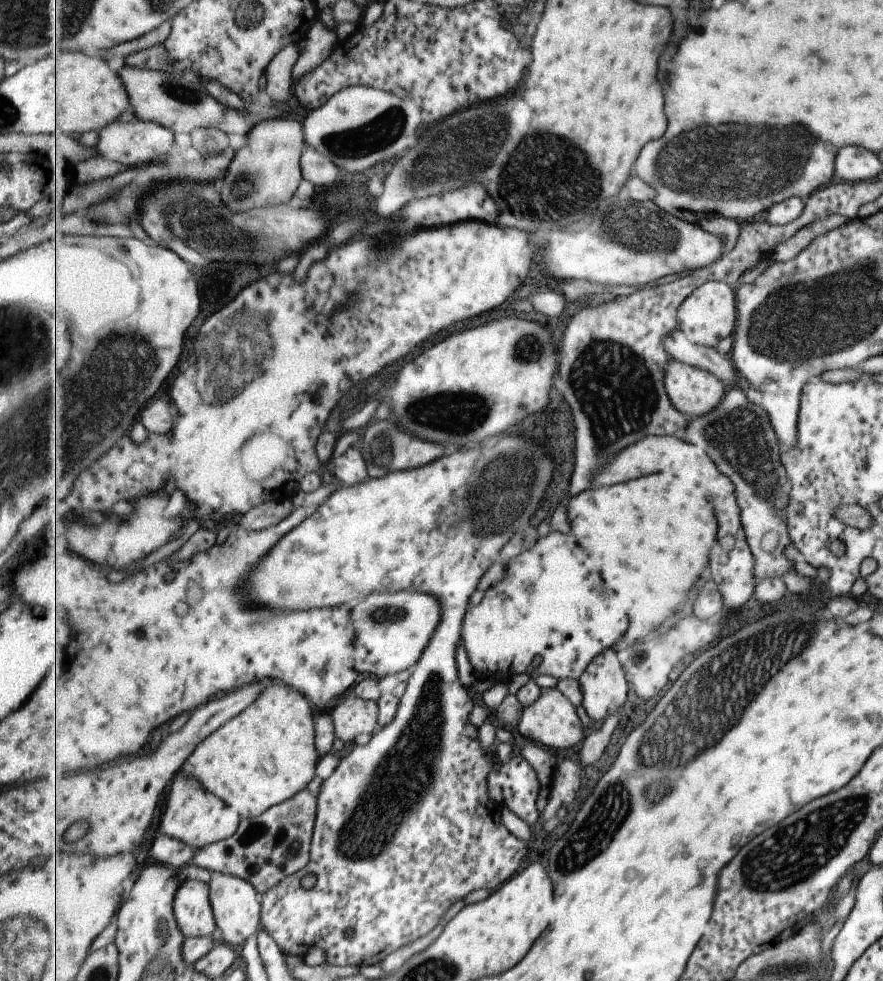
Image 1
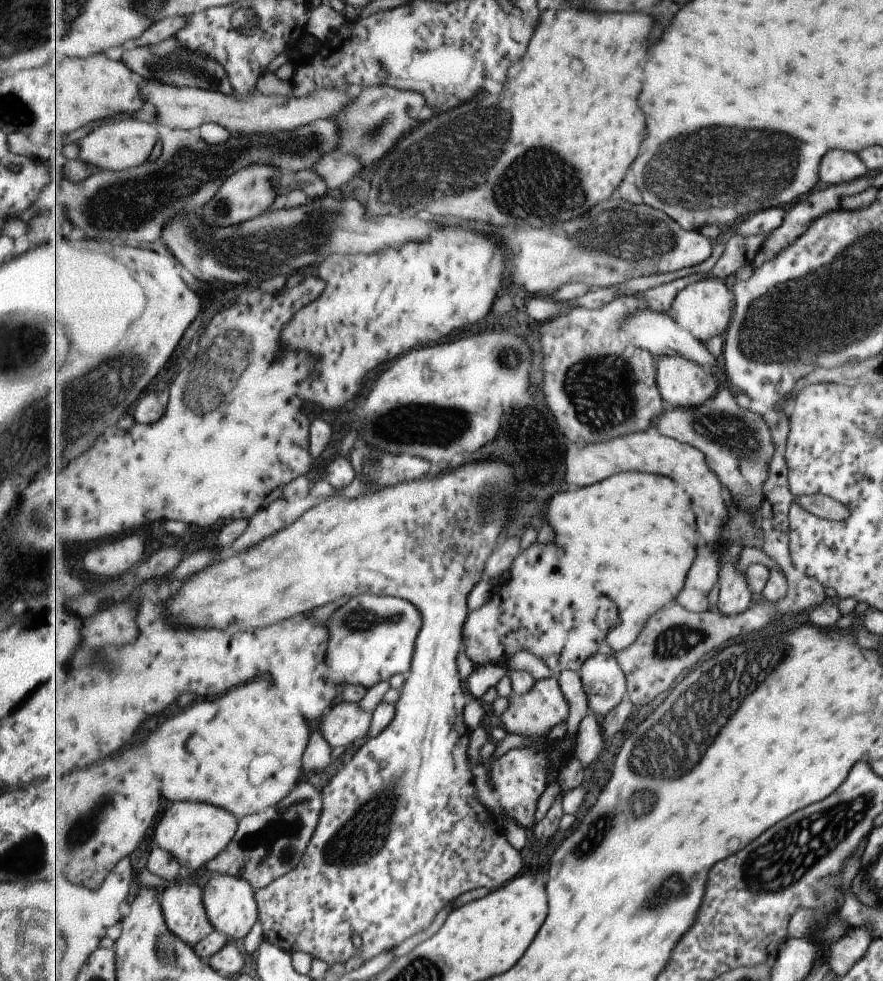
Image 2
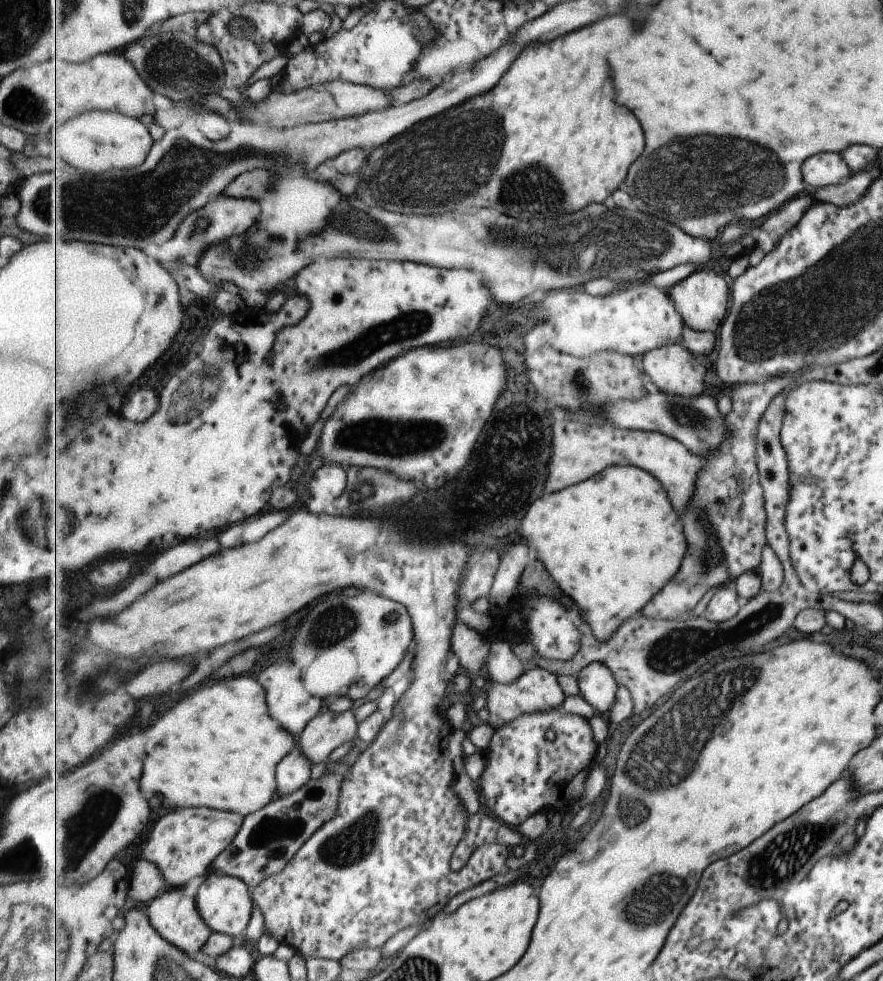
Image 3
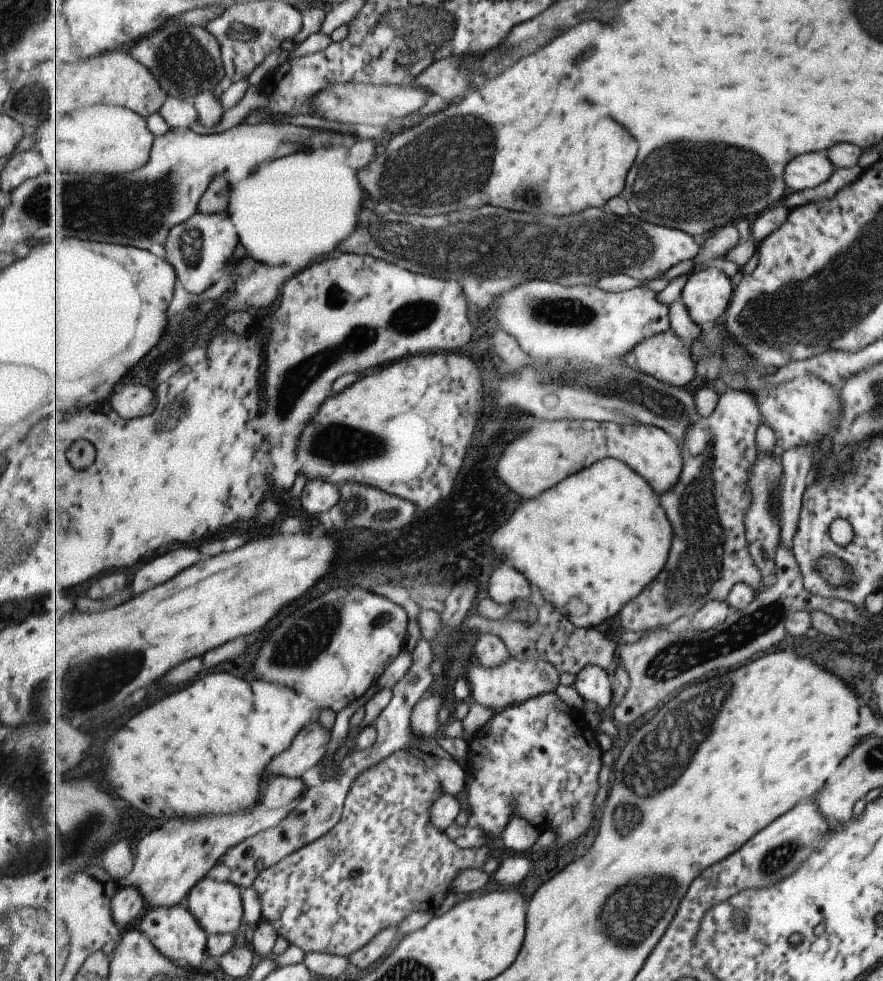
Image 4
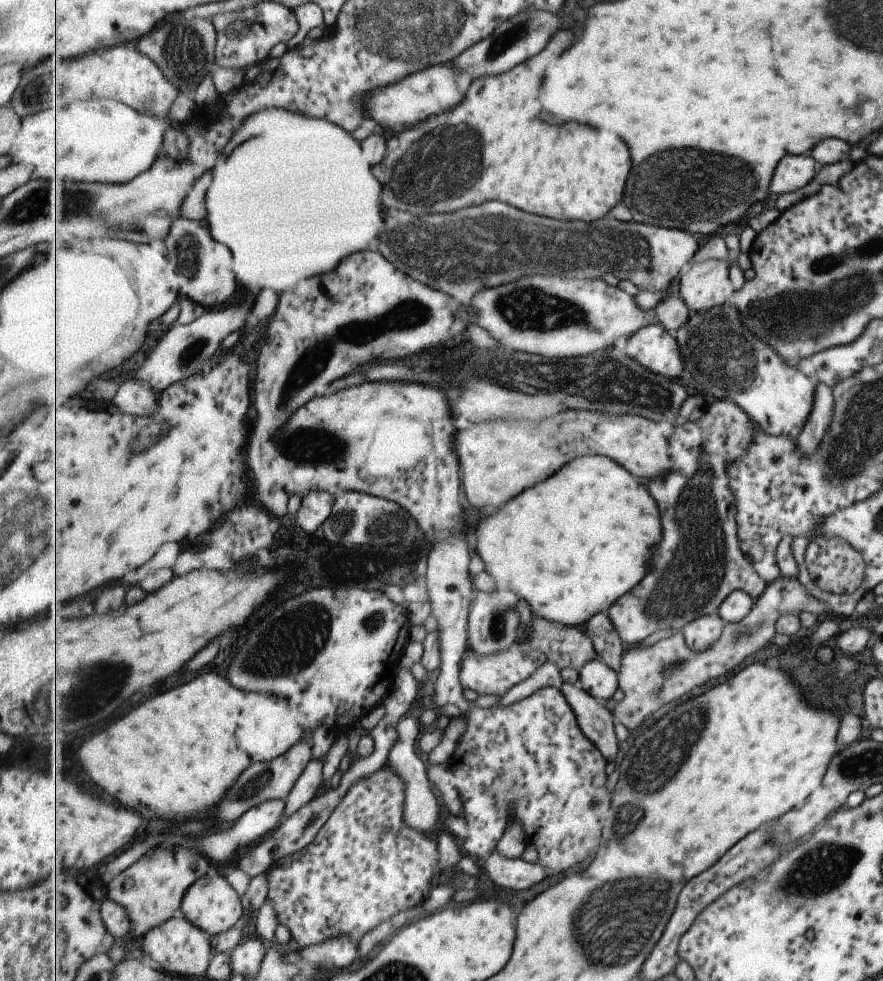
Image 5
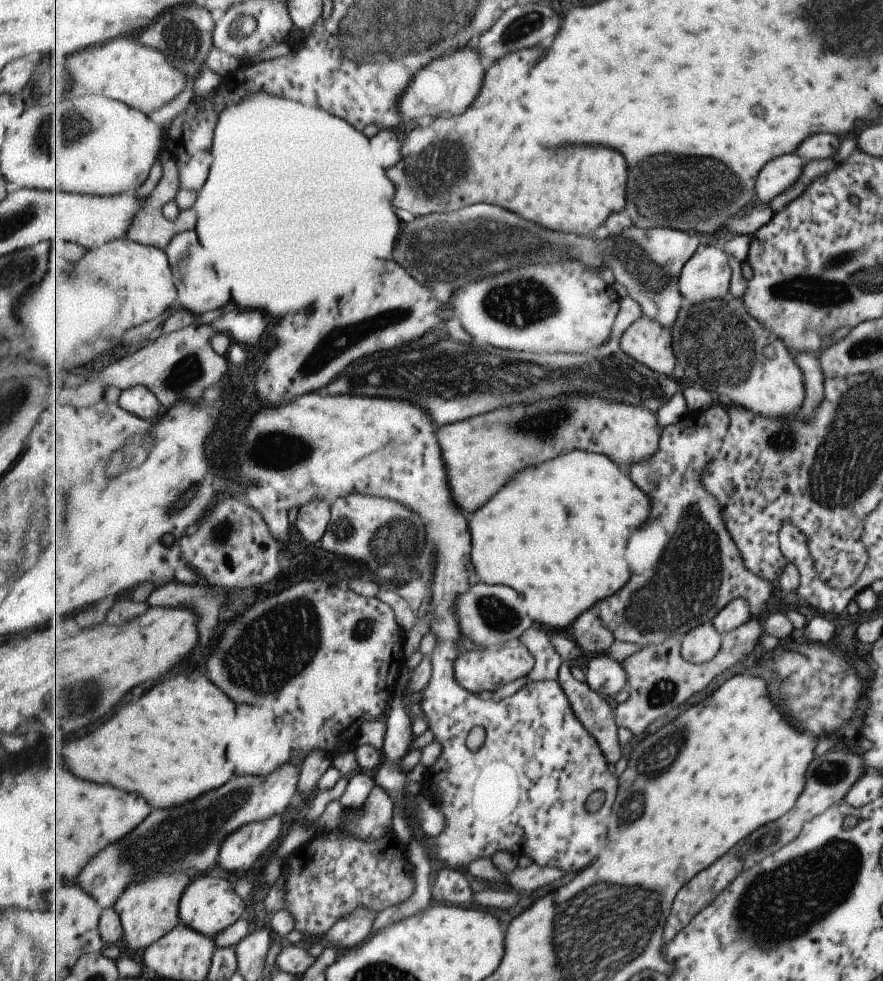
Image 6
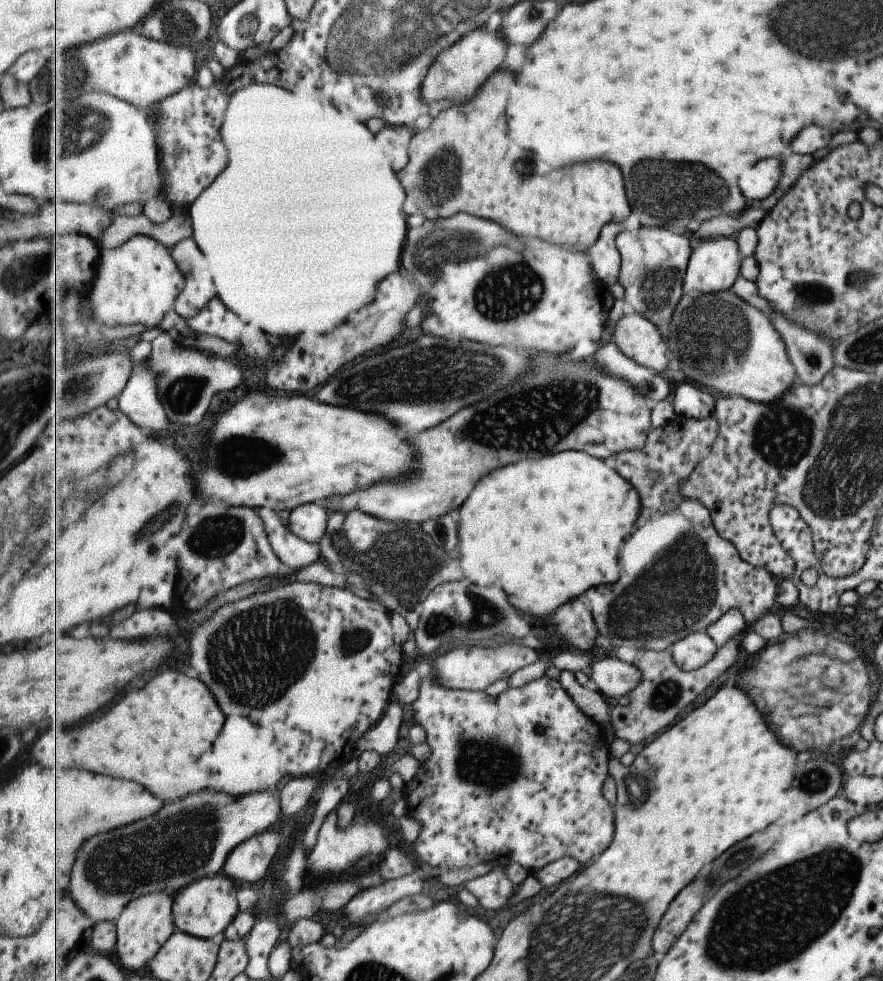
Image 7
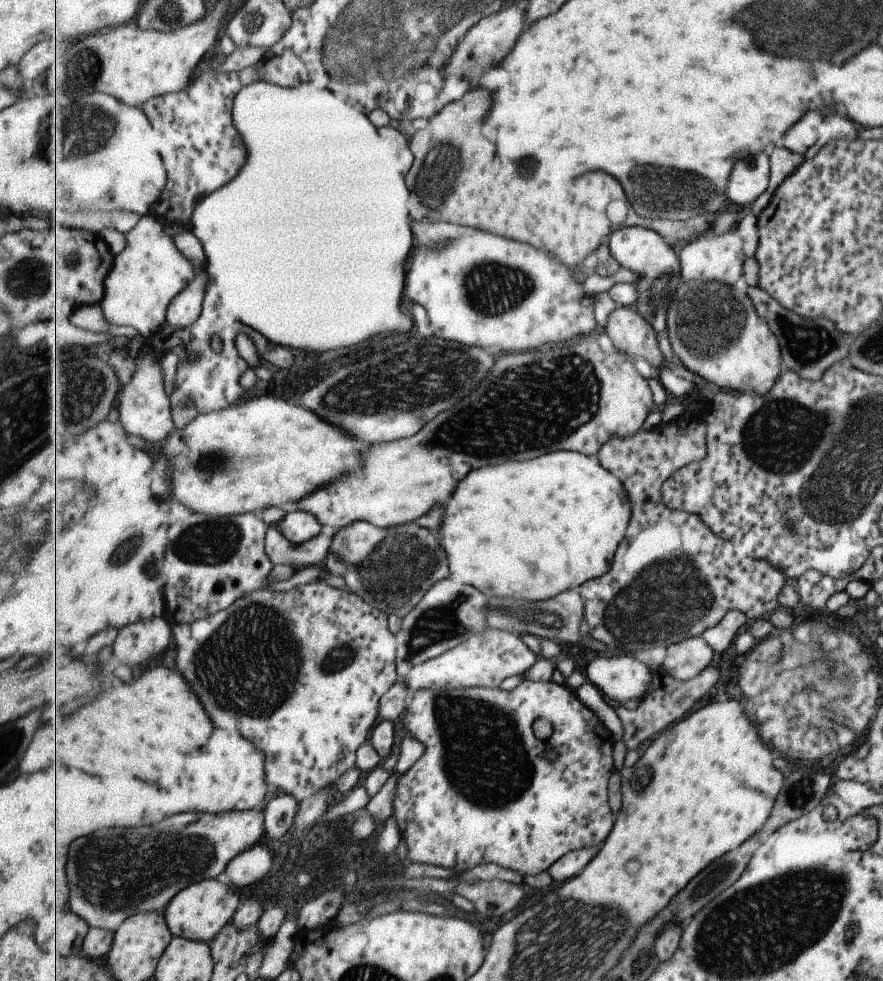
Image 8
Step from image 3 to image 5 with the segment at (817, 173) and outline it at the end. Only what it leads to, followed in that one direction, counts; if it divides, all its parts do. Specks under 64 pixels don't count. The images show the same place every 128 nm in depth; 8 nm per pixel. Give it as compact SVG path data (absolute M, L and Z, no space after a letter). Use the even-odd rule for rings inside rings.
M785 156L773 174L771 190L777 195L801 190L813 182L818 167L813 156Z

